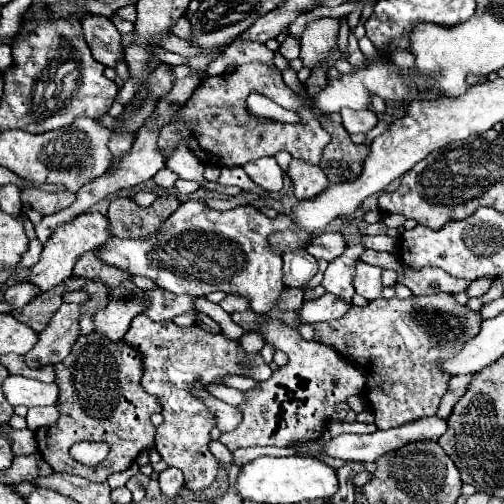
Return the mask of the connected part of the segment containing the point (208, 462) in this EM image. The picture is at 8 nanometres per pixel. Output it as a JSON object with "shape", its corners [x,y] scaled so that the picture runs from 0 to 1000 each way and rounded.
{"shape":[[[288,623],[264,631],[256,659],[244,667],[244,679],[252,679],[280,702],[280,766],[296,782],[304,782],[323,806],[319,821],[327,833],[312,849],[308,865],[312,897],[335,925],[355,929],[363,937],[375,972],[391,976],[411,968],[442,925],[415,893],[419,853],[427,845],[431,825],[415,817],[403,790],[387,786],[383,778],[411,774],[411,766],[423,758],[438,762],[442,750],[454,742],[486,746],[490,726],[482,722],[482,714],[490,698],[474,679],[450,675],[442,663],[419,663],[387,643],[359,651],[343,635],[304,639]]]}

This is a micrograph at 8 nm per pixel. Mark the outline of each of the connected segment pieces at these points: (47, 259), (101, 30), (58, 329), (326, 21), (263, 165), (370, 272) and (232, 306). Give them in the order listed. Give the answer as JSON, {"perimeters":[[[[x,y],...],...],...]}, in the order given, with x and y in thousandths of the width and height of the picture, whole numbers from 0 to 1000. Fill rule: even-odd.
{"perimeters":[[[[169,421],[169,425],[157,425],[149,437],[141,440],[129,440],[121,444],[109,464],[89,480],[85,488],[85,500],[81,500],[81,512],[77,520],[62,532],[58,548],[54,548],[54,560],[73,567],[81,579],[93,579],[101,575],[105,567],[121,563],[125,556],[133,556],[145,540],[145,528],[153,520],[153,512],[173,500],[173,496],[188,496],[196,492],[200,484],[208,484],[216,476],[216,456],[212,456],[212,433],[196,421]]],[[[169,28],[161,36],[161,56],[169,67],[169,83],[185,103],[185,115],[196,119],[204,131],[228,135],[244,95],[240,95],[240,67],[232,63],[220,36]]],[[[125,603],[93,651],[77,663],[77,679],[46,706],[58,730],[117,722],[137,702],[157,667],[157,603]]],[[[629,36],[613,44],[597,71],[597,119],[621,139],[645,119],[649,103],[669,87],[673,36]]],[[[514,313],[506,321],[494,321],[482,337],[530,381],[554,381],[562,373],[562,337],[546,313]]],[[[708,520],[704,524],[704,552],[700,552],[700,567],[708,575],[708,583],[716,583],[728,595],[744,595],[756,587],[760,563],[756,563],[756,532],[724,524],[724,520]]],[[[454,583],[442,599],[438,599],[438,611],[442,611],[442,615],[450,615],[454,623],[462,623],[462,619],[490,619],[490,615],[498,615],[498,607],[494,607],[490,591],[458,587],[458,583]]]]}

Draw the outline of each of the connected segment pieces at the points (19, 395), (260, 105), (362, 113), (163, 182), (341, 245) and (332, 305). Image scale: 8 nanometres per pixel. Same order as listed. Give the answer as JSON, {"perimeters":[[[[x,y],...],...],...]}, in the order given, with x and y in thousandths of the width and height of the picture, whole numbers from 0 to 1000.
{"perimeters":[[[[14,746],[6,754],[6,782],[22,806],[97,806],[117,794],[113,762],[89,762],[50,746]]],[[[498,183],[490,194],[490,226],[502,238],[546,238],[546,242],[597,242],[593,222],[569,218],[546,206],[538,194],[518,190],[514,183]]],[[[677,218],[681,250],[692,266],[712,266],[712,262],[732,262],[736,254],[748,250],[748,226],[740,218]]],[[[323,333],[323,337],[312,341],[312,349],[308,349],[304,357],[308,357],[308,365],[319,369],[319,373],[343,373],[343,365],[351,361],[351,353],[355,353],[355,349],[351,349],[347,341],[339,341],[335,333]]],[[[645,460],[645,464],[633,464],[633,472],[625,472],[625,480],[617,480],[609,500],[625,512],[641,512],[641,516],[657,520],[669,508],[677,508],[685,492],[688,492],[688,472],[681,464]]],[[[641,583],[629,595],[605,595],[593,611],[597,639],[605,643],[629,643],[629,639],[653,639],[677,631],[692,615],[692,603],[681,603],[681,595],[665,591],[661,583]]]]}

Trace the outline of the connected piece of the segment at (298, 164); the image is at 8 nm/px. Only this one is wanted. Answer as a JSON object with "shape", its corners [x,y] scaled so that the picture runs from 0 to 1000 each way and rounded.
{"shape":[[[597,313],[577,317],[577,325],[573,325],[573,333],[569,333],[565,345],[581,361],[589,397],[637,385],[653,369],[653,357],[641,345],[641,337],[633,329],[625,329],[625,325],[617,325],[617,321],[597,317]]]}

